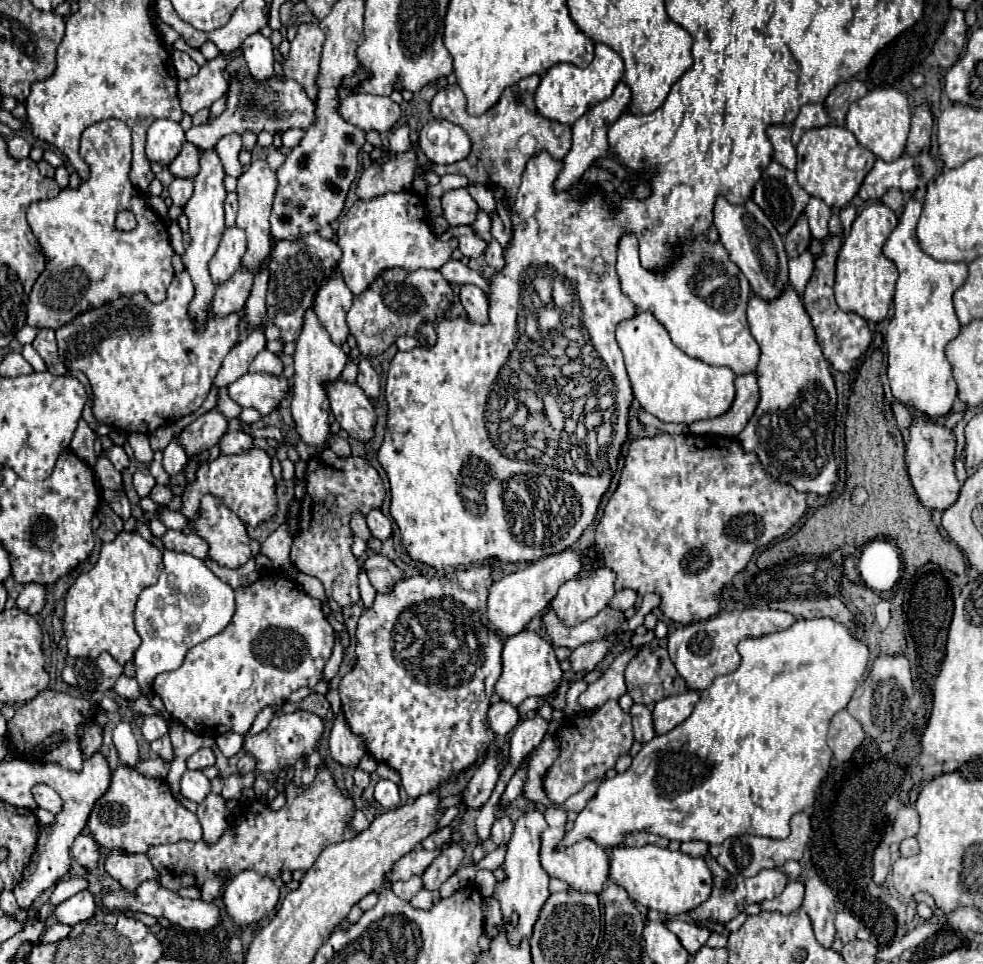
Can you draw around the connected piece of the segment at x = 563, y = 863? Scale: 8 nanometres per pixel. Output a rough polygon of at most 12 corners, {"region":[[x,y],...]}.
{"region":[[555,808],[545,810],[541,864],[573,890],[599,894],[609,856],[593,840],[555,846]]}

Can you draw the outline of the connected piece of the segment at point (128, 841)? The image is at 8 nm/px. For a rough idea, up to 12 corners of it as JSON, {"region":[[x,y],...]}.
{"region":[[129,766],[87,826],[105,854],[201,840],[165,778]]}

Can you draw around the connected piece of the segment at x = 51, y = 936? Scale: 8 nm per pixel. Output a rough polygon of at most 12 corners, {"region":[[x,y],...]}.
{"region":[[55,922],[45,930],[43,942],[57,942],[71,932],[71,926]]}

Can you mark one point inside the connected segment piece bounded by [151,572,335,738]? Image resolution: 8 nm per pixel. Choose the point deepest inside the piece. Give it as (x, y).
(279, 640)

